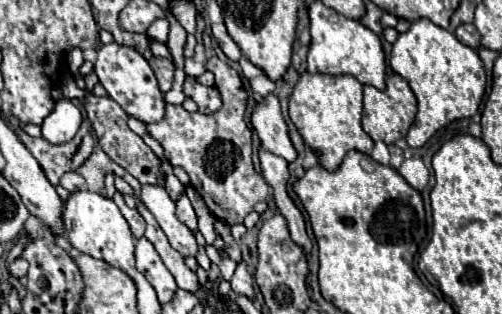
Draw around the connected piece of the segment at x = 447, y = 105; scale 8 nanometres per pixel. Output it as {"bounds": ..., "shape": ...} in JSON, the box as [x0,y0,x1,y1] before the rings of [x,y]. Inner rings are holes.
{"bounds":[389,18,485,148],"shape":[[[419,18],[411,22],[407,32],[399,34],[397,42],[393,44],[389,64],[393,72],[409,82],[417,98],[417,116],[407,134],[407,144],[411,148],[423,146],[449,122],[465,116],[471,118],[479,110],[485,94],[485,68],[477,50],[461,44],[455,34],[433,24],[431,20]]]}

